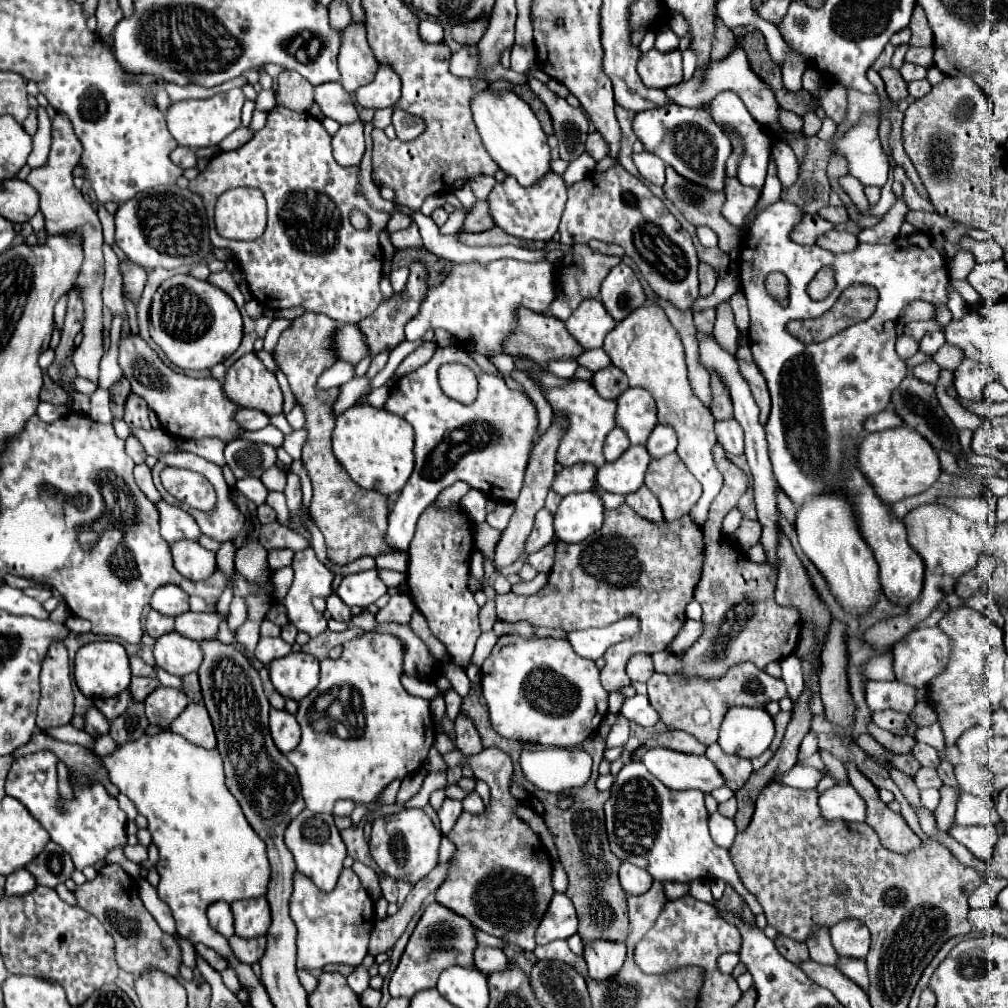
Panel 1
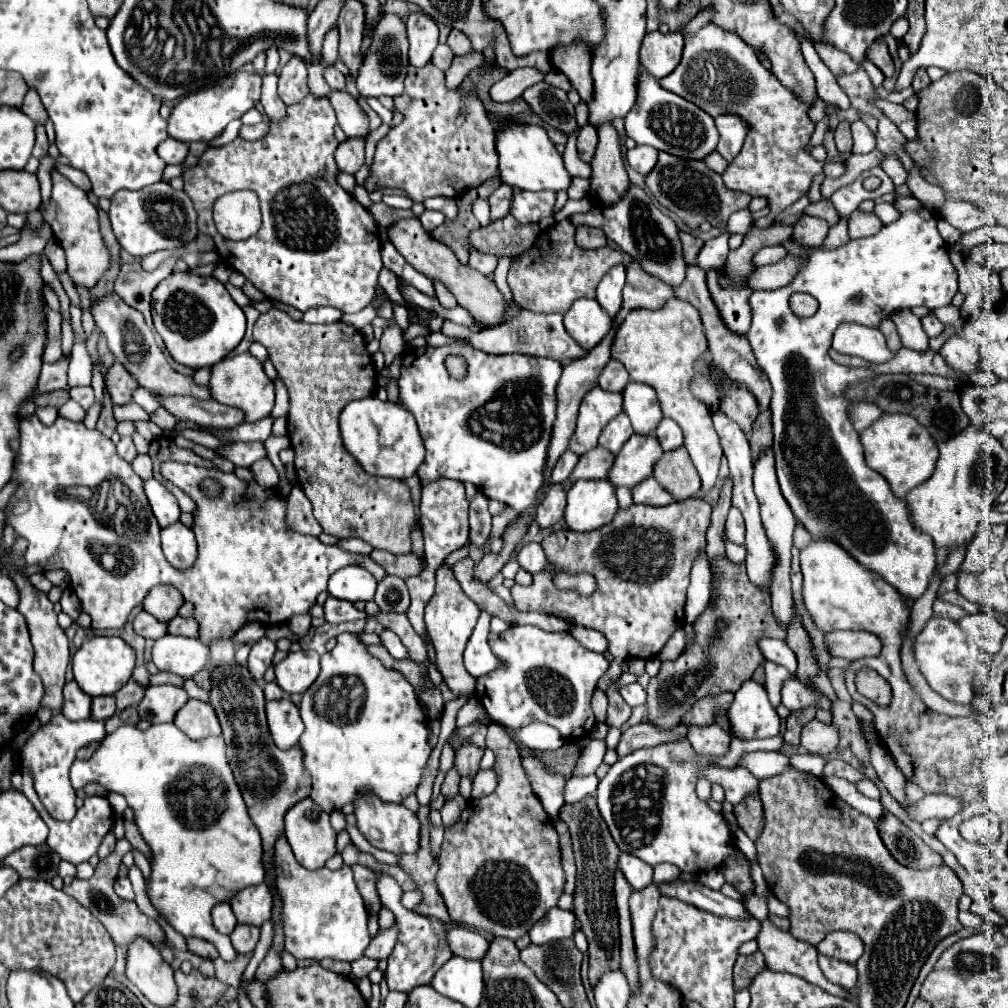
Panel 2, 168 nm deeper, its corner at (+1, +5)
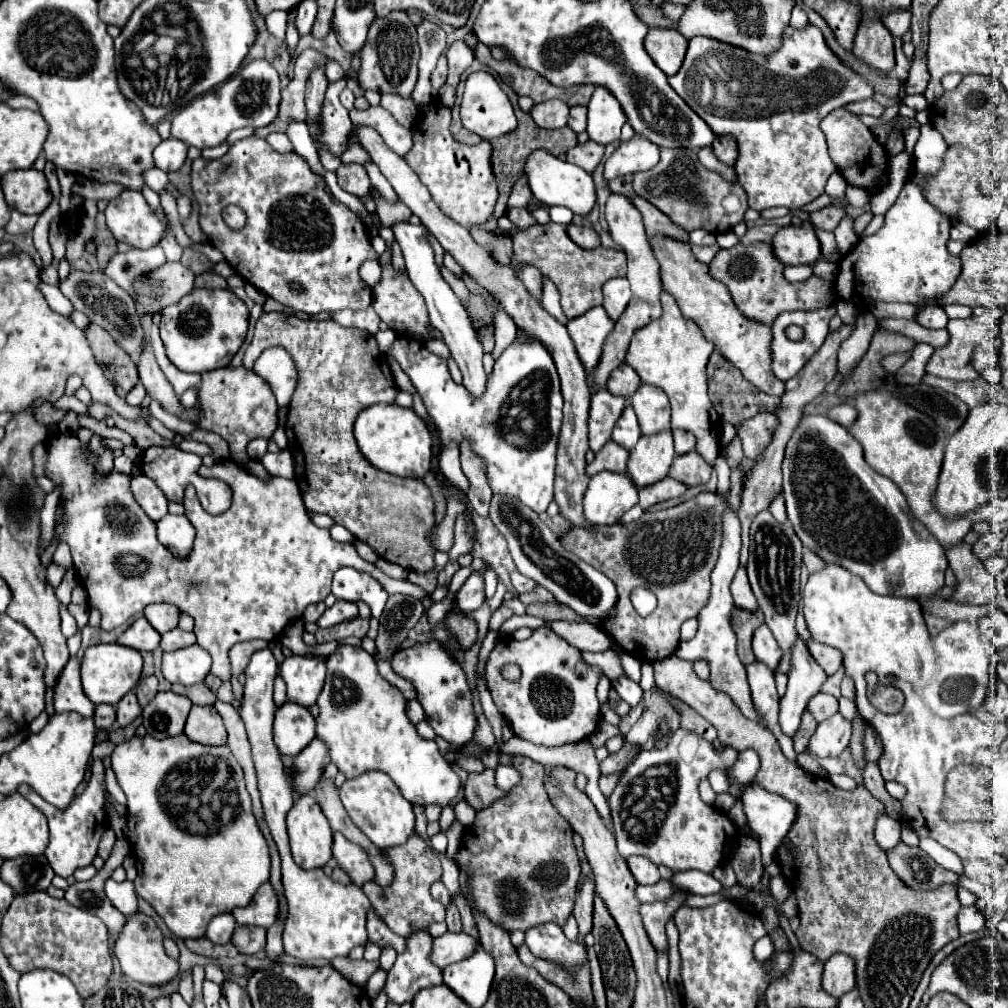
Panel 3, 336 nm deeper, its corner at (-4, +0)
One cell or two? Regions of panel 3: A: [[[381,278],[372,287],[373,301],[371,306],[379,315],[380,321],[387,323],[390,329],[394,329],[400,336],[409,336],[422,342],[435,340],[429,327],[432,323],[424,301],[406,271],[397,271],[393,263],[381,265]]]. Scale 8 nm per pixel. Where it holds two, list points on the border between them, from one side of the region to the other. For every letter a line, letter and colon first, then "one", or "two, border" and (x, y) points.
A: one

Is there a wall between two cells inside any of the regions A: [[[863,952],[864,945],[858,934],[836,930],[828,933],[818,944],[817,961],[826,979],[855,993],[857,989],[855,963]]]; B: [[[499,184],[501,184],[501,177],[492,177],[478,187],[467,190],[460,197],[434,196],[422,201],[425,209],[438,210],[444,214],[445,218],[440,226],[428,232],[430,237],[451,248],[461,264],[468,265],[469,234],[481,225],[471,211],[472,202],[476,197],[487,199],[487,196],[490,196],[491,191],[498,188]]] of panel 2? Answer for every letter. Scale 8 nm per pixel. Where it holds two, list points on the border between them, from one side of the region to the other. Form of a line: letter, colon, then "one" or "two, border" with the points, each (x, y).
A: two, border (817, 953), (820, 952), (854, 963)
B: two, border (455, 198), (457, 205), (455, 218), (445, 219)

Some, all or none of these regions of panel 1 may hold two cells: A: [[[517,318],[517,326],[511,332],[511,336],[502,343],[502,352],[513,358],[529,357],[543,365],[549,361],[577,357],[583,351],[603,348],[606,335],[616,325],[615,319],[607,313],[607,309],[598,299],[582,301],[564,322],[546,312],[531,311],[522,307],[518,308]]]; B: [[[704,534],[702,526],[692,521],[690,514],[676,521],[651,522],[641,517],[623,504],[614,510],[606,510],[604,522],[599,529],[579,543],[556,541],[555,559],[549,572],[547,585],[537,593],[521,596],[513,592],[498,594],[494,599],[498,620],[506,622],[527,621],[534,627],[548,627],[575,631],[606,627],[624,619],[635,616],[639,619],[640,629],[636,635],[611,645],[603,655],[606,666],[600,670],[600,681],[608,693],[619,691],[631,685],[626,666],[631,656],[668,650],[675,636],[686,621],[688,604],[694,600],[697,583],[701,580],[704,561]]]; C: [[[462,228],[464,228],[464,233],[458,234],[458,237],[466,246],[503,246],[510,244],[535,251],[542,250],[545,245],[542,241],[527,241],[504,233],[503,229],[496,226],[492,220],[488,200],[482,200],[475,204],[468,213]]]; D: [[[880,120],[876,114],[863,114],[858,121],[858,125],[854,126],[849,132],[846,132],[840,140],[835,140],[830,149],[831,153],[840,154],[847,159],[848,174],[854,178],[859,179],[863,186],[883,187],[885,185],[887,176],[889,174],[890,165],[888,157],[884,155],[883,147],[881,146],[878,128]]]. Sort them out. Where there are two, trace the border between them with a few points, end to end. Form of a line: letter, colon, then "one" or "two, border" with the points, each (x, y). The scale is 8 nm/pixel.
A: two, border (564, 321), (566, 330), (584, 350)
B: one
C: two, border (495, 226), (480, 232), (464, 232)
D: one

